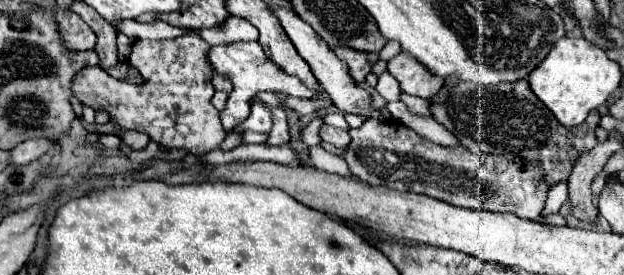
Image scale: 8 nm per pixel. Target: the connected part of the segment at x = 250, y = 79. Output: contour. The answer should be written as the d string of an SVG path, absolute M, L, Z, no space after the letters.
M232 42L232 44L220 44L220 46L210 46L208 52L208 60L214 68L214 72L226 76L232 80L234 90L230 92L230 98L224 106L224 110L220 112L220 120L226 132L230 132L236 124L244 122L248 118L250 112L250 100L260 92L260 90L268 90L268 92L286 92L288 96L298 96L298 98L312 98L314 94L300 84L300 80L296 76L284 74L280 68L276 68L276 64L272 64L264 50L260 48L258 42Z

